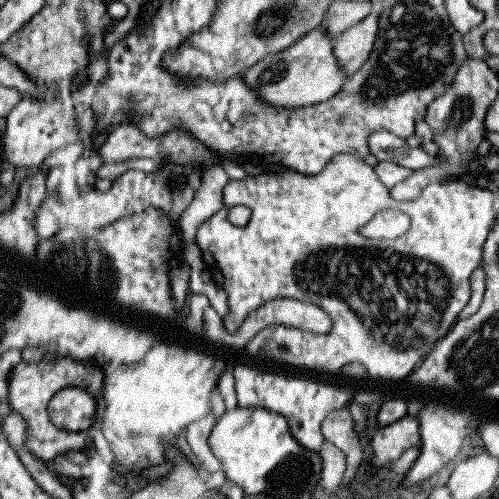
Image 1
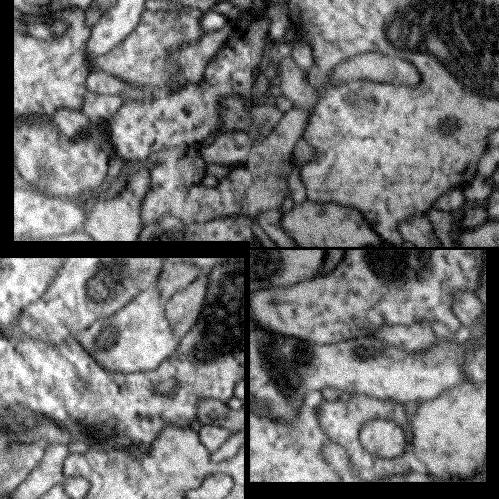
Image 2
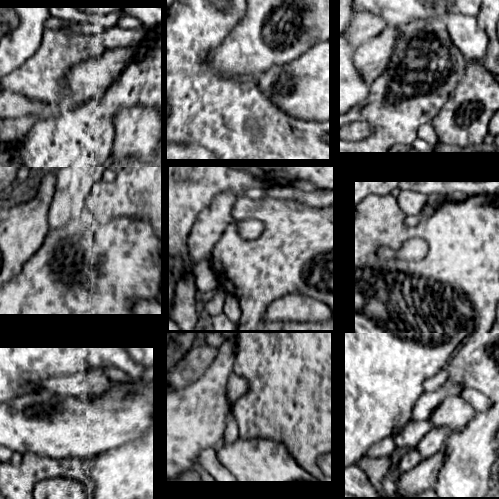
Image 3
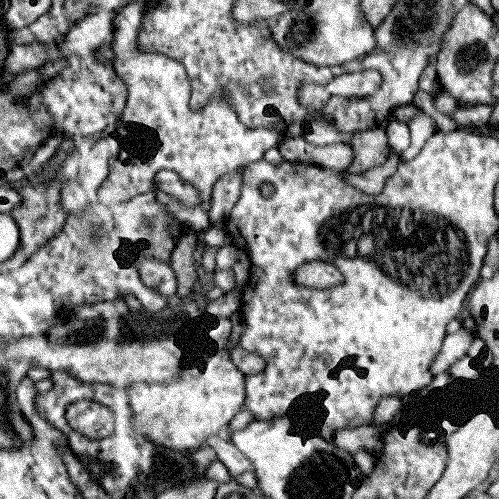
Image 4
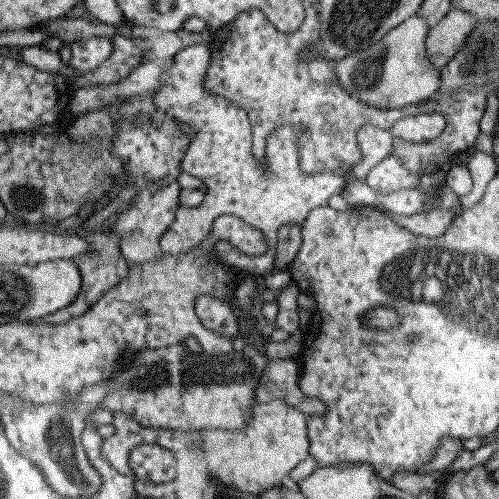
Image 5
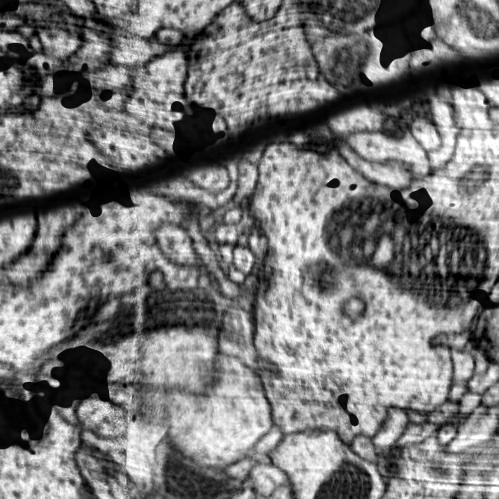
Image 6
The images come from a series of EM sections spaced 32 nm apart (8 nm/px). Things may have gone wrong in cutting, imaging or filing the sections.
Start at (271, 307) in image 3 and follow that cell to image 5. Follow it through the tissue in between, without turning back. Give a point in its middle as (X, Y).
(381, 318)

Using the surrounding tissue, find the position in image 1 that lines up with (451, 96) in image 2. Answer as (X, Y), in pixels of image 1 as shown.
(357, 342)

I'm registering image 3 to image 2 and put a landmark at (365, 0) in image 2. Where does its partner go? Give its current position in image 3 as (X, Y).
(285, 247)

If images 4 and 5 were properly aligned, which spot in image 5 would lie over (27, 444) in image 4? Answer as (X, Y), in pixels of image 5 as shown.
(90, 489)

